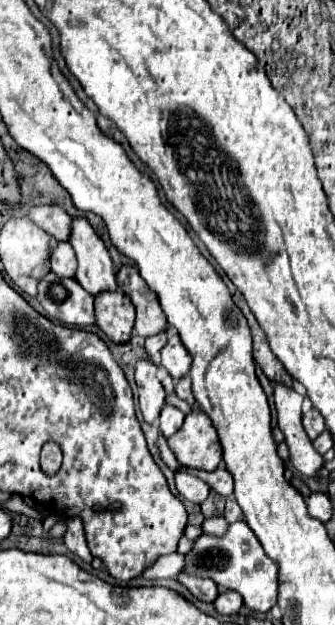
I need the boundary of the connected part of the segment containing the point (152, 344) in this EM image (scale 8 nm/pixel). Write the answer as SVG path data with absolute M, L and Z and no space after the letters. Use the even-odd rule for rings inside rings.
M162 331L162 333L154 335L154 337L148 337L148 341L146 341L146 353L148 355L156 355L166 345L166 341L168 341L168 333L166 331Z

